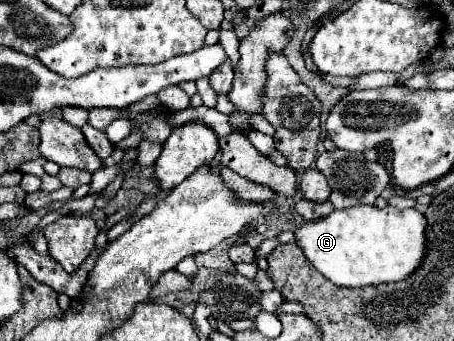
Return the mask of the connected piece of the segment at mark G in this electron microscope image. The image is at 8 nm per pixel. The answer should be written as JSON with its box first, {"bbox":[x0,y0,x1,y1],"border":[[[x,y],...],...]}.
{"bbox":[296,205,426,287],"border":[[[356,205],[348,209],[334,209],[330,215],[318,221],[304,221],[296,227],[296,245],[304,251],[306,259],[334,285],[338,287],[366,287],[390,281],[406,279],[424,257],[424,229],[426,217],[416,209],[396,209],[386,205],[378,209],[376,205]]]}

